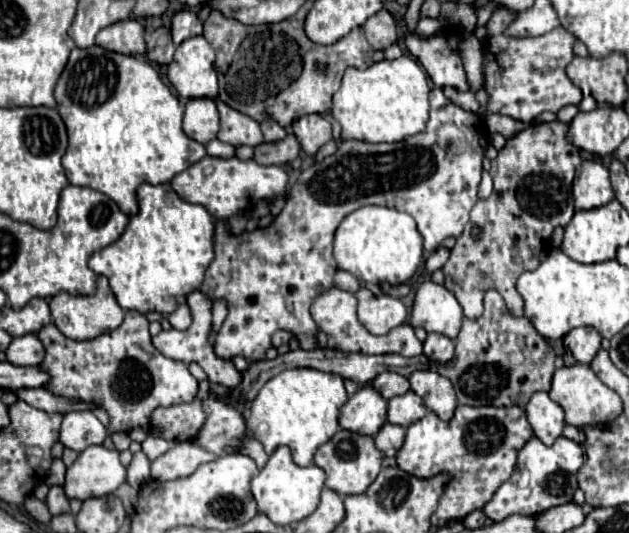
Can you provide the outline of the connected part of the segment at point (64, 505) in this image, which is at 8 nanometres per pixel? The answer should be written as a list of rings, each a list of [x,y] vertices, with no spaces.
[[[51,486],[49,494],[47,494],[47,508],[53,516],[69,512],[69,498],[65,496],[61,486]]]

